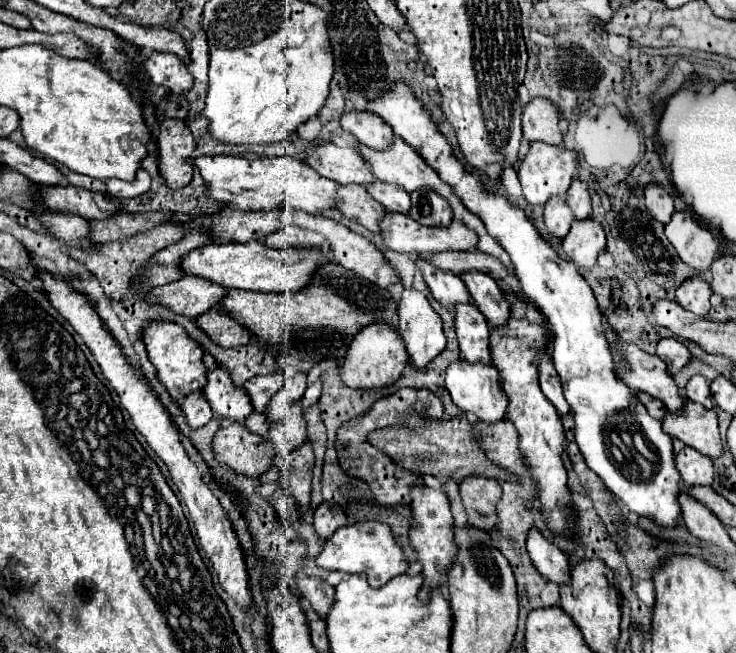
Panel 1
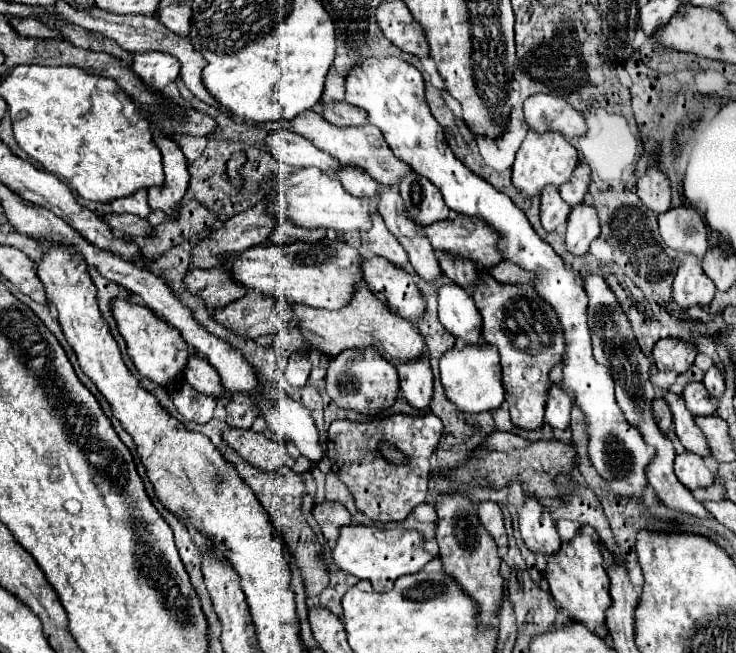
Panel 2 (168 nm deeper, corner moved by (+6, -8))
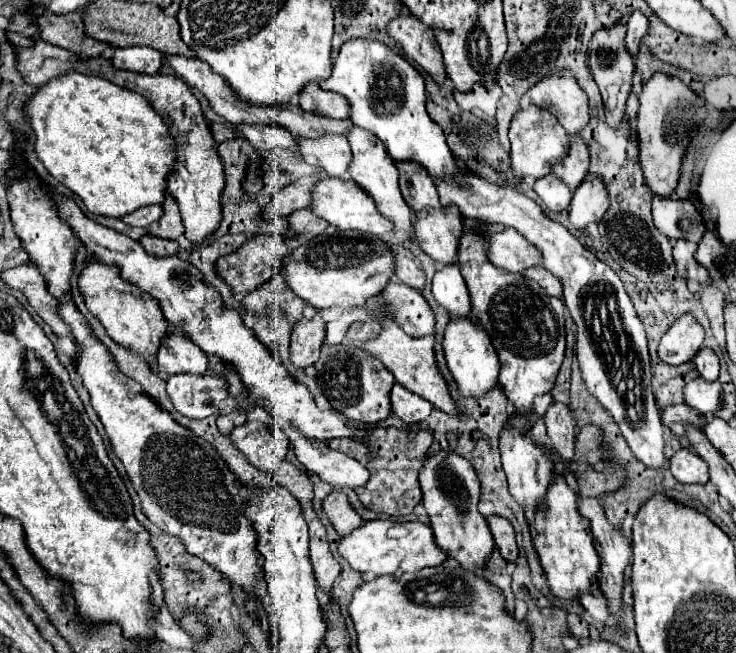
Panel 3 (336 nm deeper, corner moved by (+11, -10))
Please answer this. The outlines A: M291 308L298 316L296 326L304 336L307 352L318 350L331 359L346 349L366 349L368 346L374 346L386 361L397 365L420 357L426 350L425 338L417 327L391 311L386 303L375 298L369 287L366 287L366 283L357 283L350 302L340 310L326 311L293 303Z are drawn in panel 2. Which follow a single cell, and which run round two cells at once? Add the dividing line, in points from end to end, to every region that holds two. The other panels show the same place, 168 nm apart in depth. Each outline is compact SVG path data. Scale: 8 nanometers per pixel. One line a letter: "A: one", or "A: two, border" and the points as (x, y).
A: one

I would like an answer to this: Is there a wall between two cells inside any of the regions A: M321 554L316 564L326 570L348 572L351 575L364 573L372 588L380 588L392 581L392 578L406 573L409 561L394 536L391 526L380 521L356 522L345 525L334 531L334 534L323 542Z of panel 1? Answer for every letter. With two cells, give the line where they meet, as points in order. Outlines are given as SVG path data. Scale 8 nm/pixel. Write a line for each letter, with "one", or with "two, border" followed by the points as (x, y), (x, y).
A: one

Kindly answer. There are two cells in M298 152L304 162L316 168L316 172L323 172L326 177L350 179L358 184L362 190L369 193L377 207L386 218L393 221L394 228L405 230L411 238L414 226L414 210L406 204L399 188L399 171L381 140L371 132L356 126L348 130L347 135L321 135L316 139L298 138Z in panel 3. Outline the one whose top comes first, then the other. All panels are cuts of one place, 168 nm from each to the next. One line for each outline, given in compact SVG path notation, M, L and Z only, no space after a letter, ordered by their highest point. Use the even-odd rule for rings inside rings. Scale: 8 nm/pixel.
M351 127L346 138L352 153L352 160L348 167L349 179L355 181L358 187L373 197L382 215L393 221L395 229L405 230L411 238L414 226L414 210L409 208L400 192L399 171L395 166L396 160L389 156L384 144L378 140L377 136L363 128Z
M321 135L316 139L298 138L298 152L304 162L323 172L326 177L348 179L352 160L351 147L346 135Z

